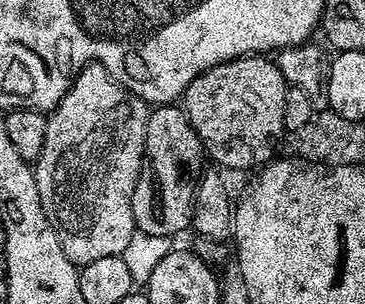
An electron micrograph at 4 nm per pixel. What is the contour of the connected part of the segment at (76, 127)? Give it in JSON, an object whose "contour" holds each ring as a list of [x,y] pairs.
{"contour":[[[89,63],[80,71],[77,78],[72,81],[71,87],[65,93],[62,101],[55,106],[54,111],[47,115],[45,149],[41,149],[41,157],[35,160],[33,170],[37,181],[37,193],[41,197],[41,205],[45,209],[48,221],[53,225],[53,229],[61,241],[61,249],[69,257],[71,263],[82,265],[89,261],[97,261],[101,257],[122,255],[130,238],[137,233],[135,218],[133,217],[133,189],[139,184],[139,176],[145,166],[148,114],[149,105],[145,100],[137,97],[132,91],[126,91],[99,63]]]}

